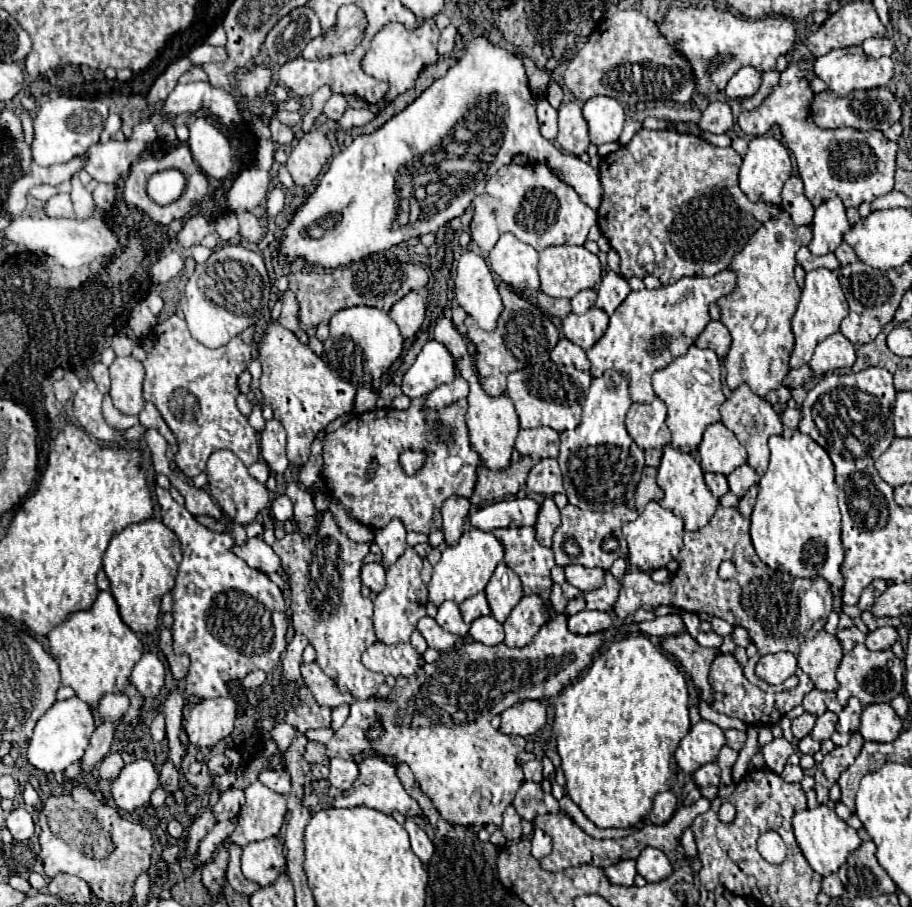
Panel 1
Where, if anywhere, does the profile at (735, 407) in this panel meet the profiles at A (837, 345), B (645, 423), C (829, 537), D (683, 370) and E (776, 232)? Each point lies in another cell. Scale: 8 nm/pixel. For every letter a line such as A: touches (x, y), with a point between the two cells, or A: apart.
A: apart
B: apart
C: touches (769, 451)
D: touches (719, 410)
E: touches (749, 389)

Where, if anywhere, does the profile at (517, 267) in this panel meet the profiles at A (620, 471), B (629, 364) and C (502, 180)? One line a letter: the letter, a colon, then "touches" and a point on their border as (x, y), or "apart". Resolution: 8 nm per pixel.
A: apart
B: apart
C: touches (515, 237)

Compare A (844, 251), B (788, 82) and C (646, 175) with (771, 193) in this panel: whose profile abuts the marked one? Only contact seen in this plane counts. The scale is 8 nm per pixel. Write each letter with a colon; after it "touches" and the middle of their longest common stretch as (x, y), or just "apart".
A: apart
B: touches (786, 146)
C: touches (743, 191)

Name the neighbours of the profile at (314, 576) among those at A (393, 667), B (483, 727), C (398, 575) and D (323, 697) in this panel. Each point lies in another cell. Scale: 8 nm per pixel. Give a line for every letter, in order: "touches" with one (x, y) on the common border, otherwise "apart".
A: touches (368, 667)
B: touches (367, 698)
C: touches (373, 622)
D: touches (333, 680)

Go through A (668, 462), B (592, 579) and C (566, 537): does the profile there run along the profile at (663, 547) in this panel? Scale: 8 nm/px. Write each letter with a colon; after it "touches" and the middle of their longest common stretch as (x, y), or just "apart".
A: touches (674, 513)
B: apart
C: touches (623, 534)

